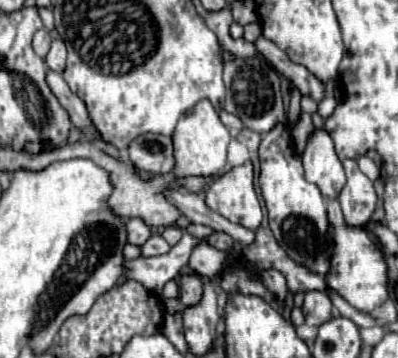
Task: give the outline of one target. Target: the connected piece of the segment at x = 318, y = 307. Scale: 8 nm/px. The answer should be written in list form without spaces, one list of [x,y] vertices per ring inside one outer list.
[[[308,291],[304,297],[302,313],[308,325],[322,325],[332,317],[332,301],[322,291]]]

